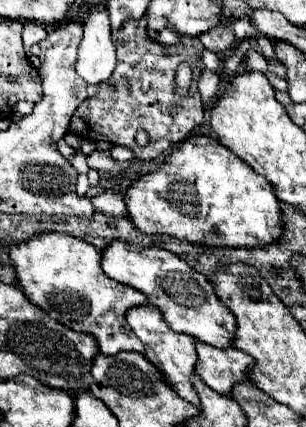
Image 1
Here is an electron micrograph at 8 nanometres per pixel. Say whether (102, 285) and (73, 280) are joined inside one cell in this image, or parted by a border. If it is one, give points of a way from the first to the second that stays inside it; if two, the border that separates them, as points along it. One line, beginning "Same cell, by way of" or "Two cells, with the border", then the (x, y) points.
Same cell, by way of (88, 280)

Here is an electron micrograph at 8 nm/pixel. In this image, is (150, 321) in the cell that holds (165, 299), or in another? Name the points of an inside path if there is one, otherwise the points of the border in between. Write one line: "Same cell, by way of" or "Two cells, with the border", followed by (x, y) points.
Two cells, with the border (148, 303), (159, 310), (166, 324), (174, 332), (187, 334), (195, 339)

